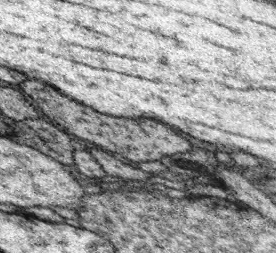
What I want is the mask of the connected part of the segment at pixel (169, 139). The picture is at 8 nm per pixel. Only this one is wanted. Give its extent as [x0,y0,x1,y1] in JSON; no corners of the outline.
[20,80,190,163]

